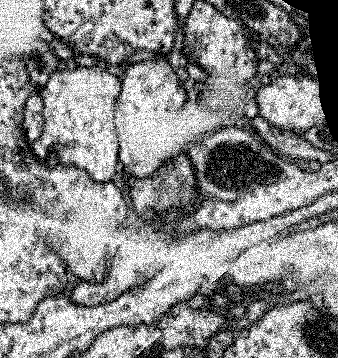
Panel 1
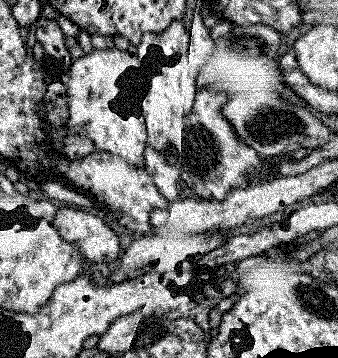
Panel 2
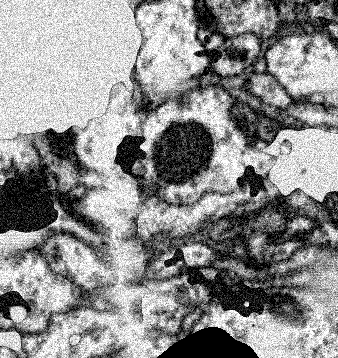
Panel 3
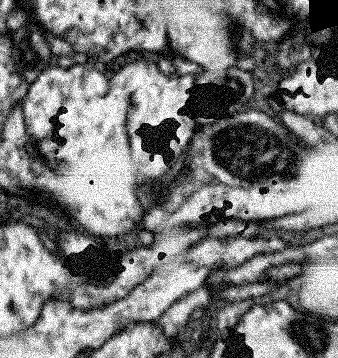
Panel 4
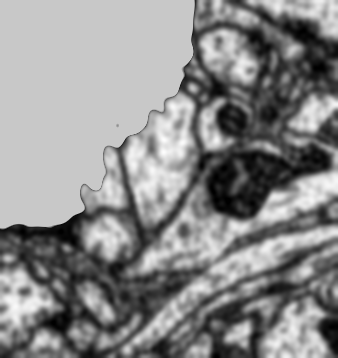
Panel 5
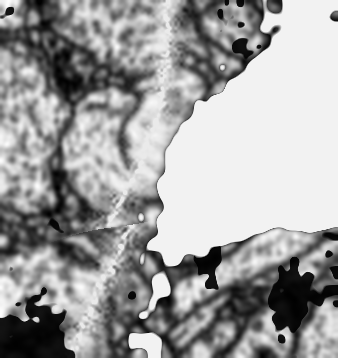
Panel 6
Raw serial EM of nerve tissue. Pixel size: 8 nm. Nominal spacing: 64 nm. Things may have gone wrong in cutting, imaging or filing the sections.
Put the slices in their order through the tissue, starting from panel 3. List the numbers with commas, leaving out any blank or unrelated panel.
3, 2, 1, 4, 5, 6

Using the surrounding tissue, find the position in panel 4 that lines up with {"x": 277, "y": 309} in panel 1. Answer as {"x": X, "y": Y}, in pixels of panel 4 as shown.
{"x": 250, "y": 313}

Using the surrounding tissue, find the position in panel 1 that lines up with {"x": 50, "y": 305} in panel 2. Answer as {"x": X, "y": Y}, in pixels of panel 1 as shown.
{"x": 40, "y": 314}

